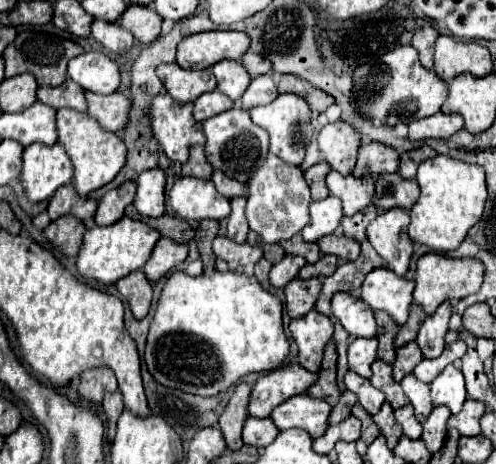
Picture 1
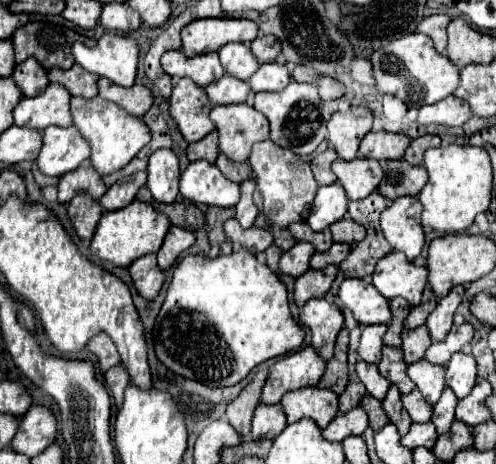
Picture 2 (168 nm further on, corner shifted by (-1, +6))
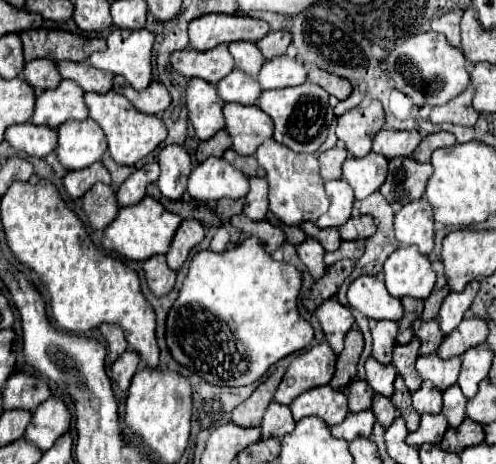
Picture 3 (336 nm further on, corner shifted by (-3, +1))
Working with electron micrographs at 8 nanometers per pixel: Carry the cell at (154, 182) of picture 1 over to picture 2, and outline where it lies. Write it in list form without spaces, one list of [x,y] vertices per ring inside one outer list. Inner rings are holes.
[[[160,148],[148,162],[148,188],[156,202],[174,202],[178,196],[180,160],[170,148]]]

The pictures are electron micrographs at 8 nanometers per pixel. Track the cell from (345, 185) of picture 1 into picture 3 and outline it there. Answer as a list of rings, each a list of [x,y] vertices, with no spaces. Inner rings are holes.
[[[368,153],[362,159],[346,159],[342,165],[342,177],[354,189],[356,199],[366,199],[376,193],[388,173],[388,161],[378,153]]]

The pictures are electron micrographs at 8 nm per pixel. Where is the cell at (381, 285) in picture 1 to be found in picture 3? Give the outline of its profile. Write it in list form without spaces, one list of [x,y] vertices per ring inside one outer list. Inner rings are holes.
[[[414,245],[396,249],[384,263],[384,283],[392,297],[426,299],[436,283],[436,273],[426,255]]]

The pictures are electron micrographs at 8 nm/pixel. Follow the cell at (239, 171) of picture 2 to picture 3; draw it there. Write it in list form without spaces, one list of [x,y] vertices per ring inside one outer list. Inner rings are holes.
[[[224,153],[224,159],[230,163],[230,165],[234,165],[234,167],[238,167],[242,173],[246,173],[246,177],[252,177],[252,175],[256,175],[256,169],[258,169],[258,163],[256,163],[256,159],[254,157],[240,157],[240,155],[236,155],[236,153]]]

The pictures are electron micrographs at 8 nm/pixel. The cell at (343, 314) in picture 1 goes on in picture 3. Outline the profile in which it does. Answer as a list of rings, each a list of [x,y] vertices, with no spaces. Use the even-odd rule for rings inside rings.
[[[358,277],[348,287],[348,303],[374,321],[400,321],[402,303],[392,297],[380,277]]]

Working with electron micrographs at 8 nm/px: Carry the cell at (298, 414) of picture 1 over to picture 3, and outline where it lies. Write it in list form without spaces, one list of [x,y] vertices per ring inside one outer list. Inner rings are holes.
[[[326,385],[302,393],[290,403],[290,409],[294,421],[300,421],[302,417],[320,417],[328,427],[332,427],[348,415],[348,399],[342,391],[334,391]]]

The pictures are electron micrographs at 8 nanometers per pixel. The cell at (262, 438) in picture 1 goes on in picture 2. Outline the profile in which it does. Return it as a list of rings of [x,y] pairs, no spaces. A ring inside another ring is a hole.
[[[260,404],[252,420],[252,438],[276,438],[286,424],[286,414],[280,404]]]

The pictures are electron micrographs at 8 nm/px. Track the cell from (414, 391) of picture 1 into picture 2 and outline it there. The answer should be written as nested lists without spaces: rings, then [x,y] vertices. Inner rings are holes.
[[[418,360],[408,366],[408,376],[432,406],[438,402],[442,390],[446,388],[446,366],[434,366],[426,360]]]

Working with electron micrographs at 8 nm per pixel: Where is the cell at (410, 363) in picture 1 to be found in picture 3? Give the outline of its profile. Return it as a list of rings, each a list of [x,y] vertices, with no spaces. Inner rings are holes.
[[[418,319],[412,325],[412,329],[414,329],[414,337],[420,339],[420,343],[422,343],[420,345],[420,355],[432,355],[432,353],[436,353],[438,345],[444,339],[444,335],[440,331],[440,325],[438,325],[438,319],[432,319],[428,323],[424,323],[424,321]]]

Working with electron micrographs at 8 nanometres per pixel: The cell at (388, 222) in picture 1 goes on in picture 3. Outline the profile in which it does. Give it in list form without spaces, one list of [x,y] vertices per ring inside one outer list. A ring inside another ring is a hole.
[[[426,199],[406,203],[394,215],[394,235],[402,247],[416,245],[424,255],[434,247],[434,219],[432,207]]]

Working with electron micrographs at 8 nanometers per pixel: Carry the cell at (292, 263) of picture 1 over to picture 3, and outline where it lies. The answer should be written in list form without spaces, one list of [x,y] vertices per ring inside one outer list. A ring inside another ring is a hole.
[[[306,239],[304,243],[300,243],[298,247],[296,247],[296,251],[298,251],[298,257],[300,257],[300,261],[306,265],[306,269],[308,269],[308,273],[314,277],[314,279],[320,279],[324,273],[326,273],[326,265],[324,265],[324,261],[322,261],[322,257],[324,257],[324,247],[316,241],[316,239]]]

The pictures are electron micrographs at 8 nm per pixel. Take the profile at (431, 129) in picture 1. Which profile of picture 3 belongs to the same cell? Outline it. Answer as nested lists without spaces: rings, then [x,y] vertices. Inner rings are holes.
[[[468,87],[462,95],[454,97],[446,105],[432,107],[428,121],[432,123],[454,123],[454,125],[474,125],[478,113],[472,109],[472,93],[474,89]]]

